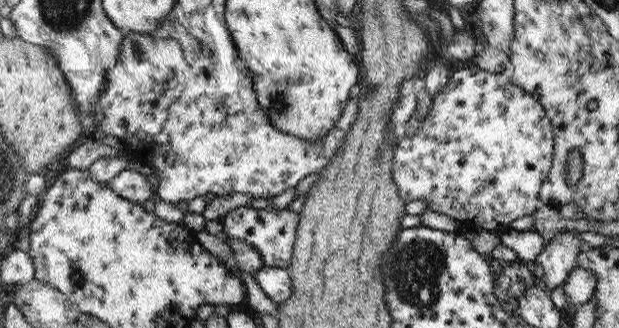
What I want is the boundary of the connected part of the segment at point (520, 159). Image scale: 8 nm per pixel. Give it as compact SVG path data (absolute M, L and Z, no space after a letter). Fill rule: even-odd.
M476 66L452 71L443 89L434 95L434 104L431 106L430 113L423 117L417 134L413 137L402 135L395 144L392 175L395 178L396 187L399 188L400 197L406 203L416 200L426 201L427 208L440 214L446 214L459 224L462 224L463 221L470 221L476 227L495 233L505 231L509 228L510 223L520 216L532 215L540 204L538 190L542 190L543 183L548 177L548 170L551 170L554 165L554 127L551 125L551 119L546 118L547 114L544 114L542 105L539 99L525 91L523 87L513 83L507 73L494 74L480 67L476 68Z

